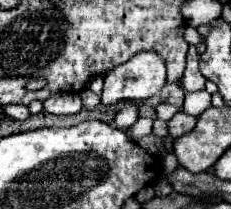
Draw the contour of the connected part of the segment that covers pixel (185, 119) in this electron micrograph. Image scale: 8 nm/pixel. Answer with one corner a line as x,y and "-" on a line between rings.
177,112
169,122
167,122
167,130
171,136
181,136
181,134
187,134
189,130
193,130
197,118
195,116
187,116
183,112

